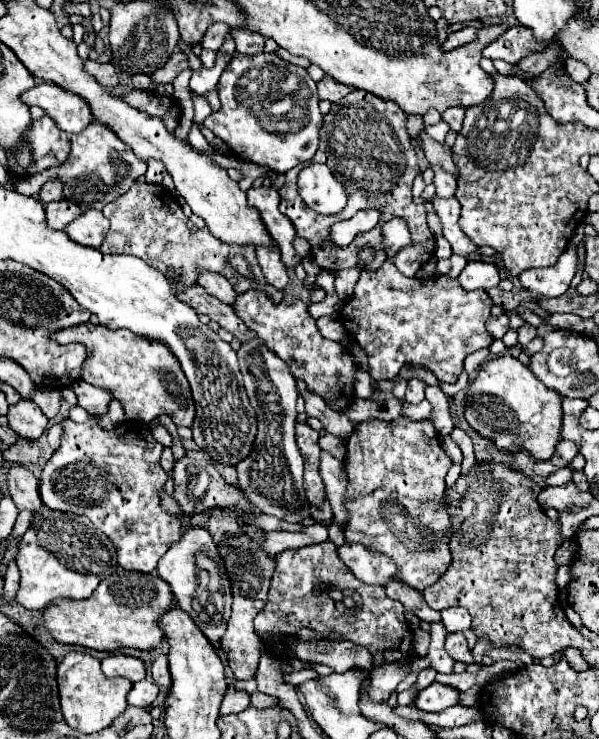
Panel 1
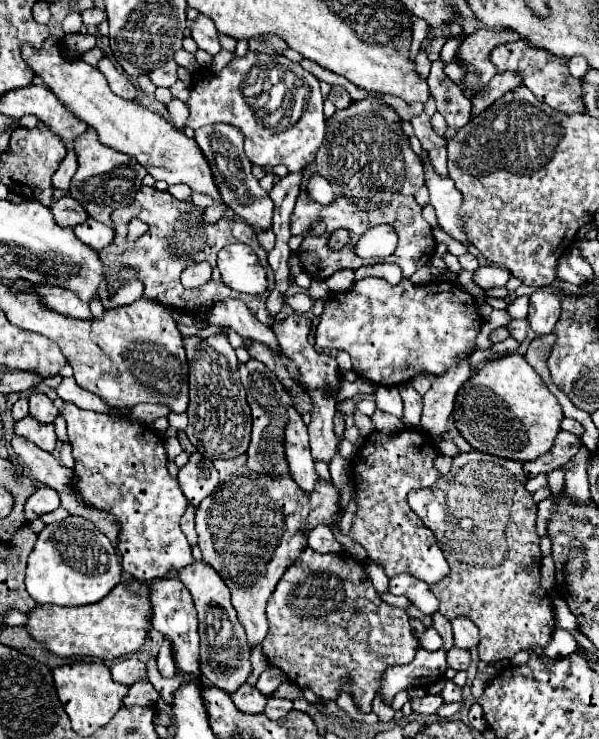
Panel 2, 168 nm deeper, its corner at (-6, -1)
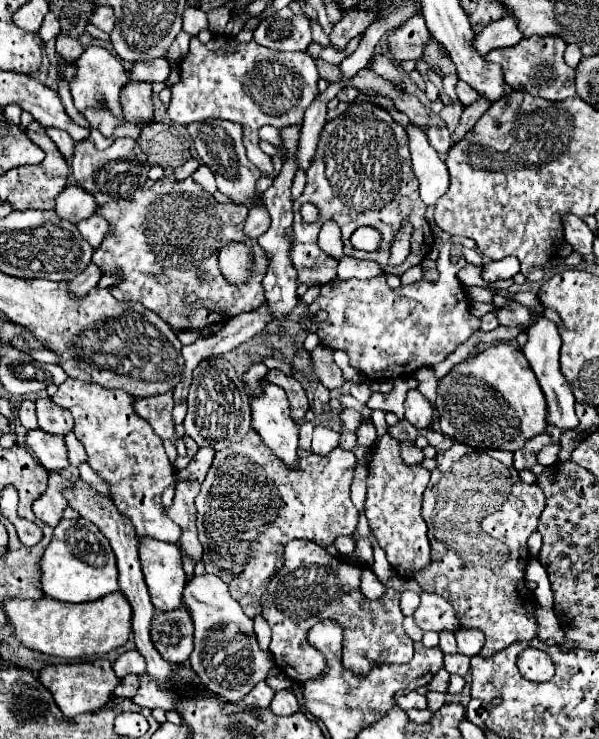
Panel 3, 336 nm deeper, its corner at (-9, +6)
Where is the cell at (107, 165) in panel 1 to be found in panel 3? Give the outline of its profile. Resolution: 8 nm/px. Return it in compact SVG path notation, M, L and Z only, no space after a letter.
M117 138L107 150L97 150L91 140L79 142L75 146L75 156L71 164L77 184L95 198L97 206L135 194L135 190L147 180L149 172L147 156L141 152L133 138Z

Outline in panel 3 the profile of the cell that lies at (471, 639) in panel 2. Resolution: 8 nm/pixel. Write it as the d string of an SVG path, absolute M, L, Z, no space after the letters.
M459 628L457 632L457 650L467 656L477 656L483 648L485 636L477 628Z

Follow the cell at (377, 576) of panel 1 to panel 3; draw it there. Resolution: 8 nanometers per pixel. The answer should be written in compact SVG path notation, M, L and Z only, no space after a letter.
M421 592L421 604L413 616L415 616L417 626L425 632L427 630L435 630L435 632L453 630L455 632L459 628L453 606L443 596L437 596L431 592Z

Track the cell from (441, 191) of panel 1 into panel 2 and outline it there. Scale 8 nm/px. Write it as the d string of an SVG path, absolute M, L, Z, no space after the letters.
M436 147L428 155L430 155L430 163L436 167L436 171L440 171L440 175L448 175L448 169L446 169L446 147Z

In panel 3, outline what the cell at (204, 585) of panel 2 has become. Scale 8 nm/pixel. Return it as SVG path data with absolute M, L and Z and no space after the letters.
M215 574L193 576L183 592L183 602L191 612L195 624L195 650L189 658L193 672L199 676L201 684L205 684L211 692L223 696L227 702L239 702L257 682L267 678L267 672L273 668L273 656L269 652L259 650L257 638L253 632L253 620L245 616L239 602L231 598L227 584Z

